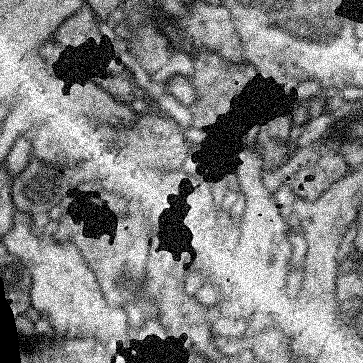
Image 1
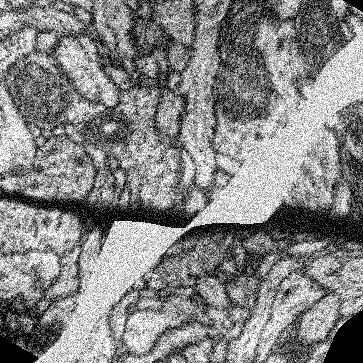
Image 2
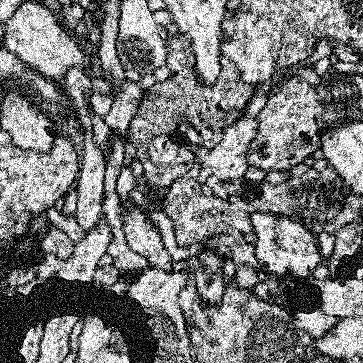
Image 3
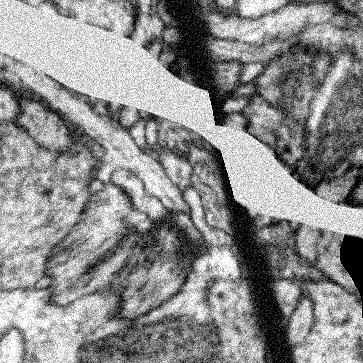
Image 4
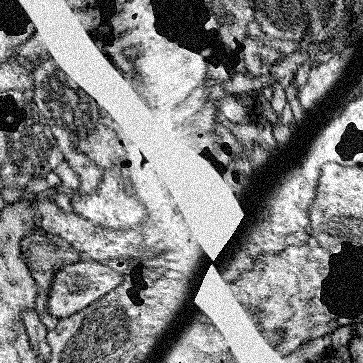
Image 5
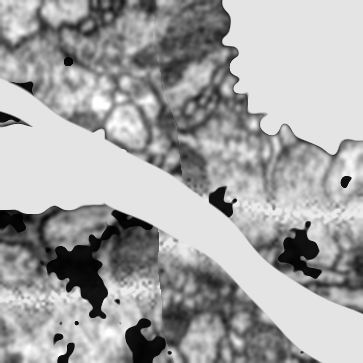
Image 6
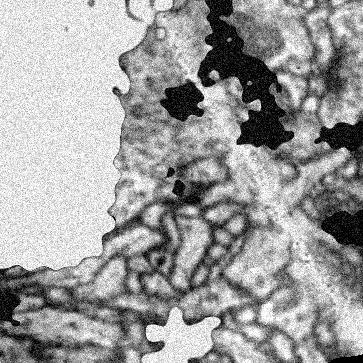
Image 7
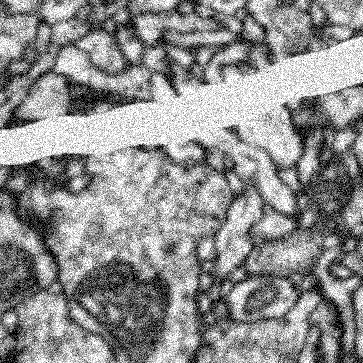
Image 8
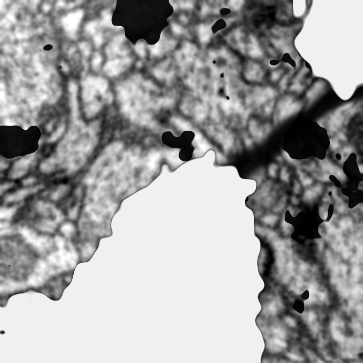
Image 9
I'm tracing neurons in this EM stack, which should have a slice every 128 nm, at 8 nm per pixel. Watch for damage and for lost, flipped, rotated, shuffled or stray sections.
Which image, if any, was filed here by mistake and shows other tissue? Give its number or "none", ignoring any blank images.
6

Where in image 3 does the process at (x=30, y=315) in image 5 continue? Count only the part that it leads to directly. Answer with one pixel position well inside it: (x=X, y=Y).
(x=350, y=241)

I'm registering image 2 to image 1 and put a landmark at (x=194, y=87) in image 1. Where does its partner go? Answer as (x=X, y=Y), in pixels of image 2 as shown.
(x=214, y=153)

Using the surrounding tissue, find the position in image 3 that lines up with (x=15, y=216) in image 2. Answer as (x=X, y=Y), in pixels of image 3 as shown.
(x=293, y=31)

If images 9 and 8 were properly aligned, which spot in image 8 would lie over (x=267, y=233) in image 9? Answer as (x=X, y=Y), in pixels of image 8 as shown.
(x=282, y=282)

